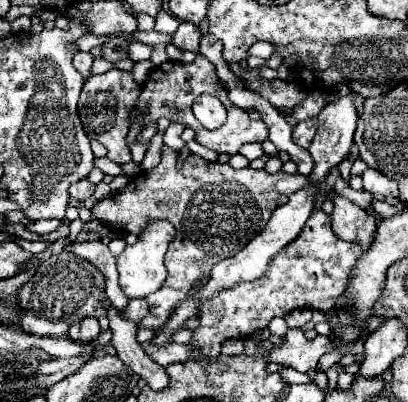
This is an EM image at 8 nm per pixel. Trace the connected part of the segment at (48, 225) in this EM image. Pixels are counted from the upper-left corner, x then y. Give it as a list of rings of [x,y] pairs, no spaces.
[[[37,220],[35,224],[27,226],[31,232],[37,232],[37,234],[49,234],[53,232],[57,226],[61,226],[63,222],[61,220]]]

